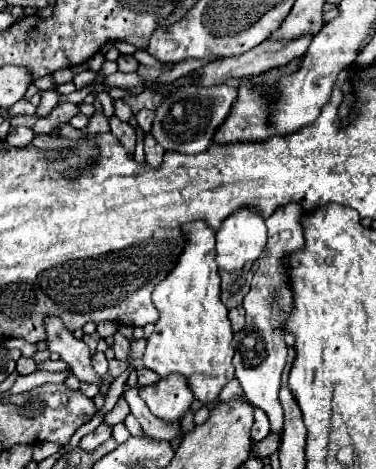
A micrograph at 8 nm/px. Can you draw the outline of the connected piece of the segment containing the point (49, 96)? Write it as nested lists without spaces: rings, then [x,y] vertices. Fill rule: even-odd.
[[[54,90],[42,92],[42,102],[40,102],[40,106],[36,108],[36,116],[38,116],[38,118],[48,116],[48,114],[54,110],[54,106],[58,104],[58,98],[60,98],[60,94],[54,92]]]

